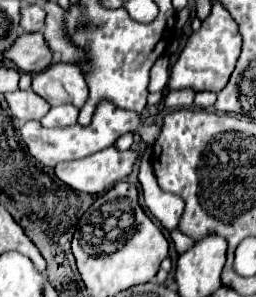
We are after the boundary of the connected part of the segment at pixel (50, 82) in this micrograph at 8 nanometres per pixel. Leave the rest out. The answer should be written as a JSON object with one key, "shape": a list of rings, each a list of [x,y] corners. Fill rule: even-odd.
{"shape":[[[67,62],[51,64],[47,70],[41,70],[33,76],[33,92],[45,98],[51,106],[73,104],[81,108],[87,100],[87,84],[77,66]]]}

